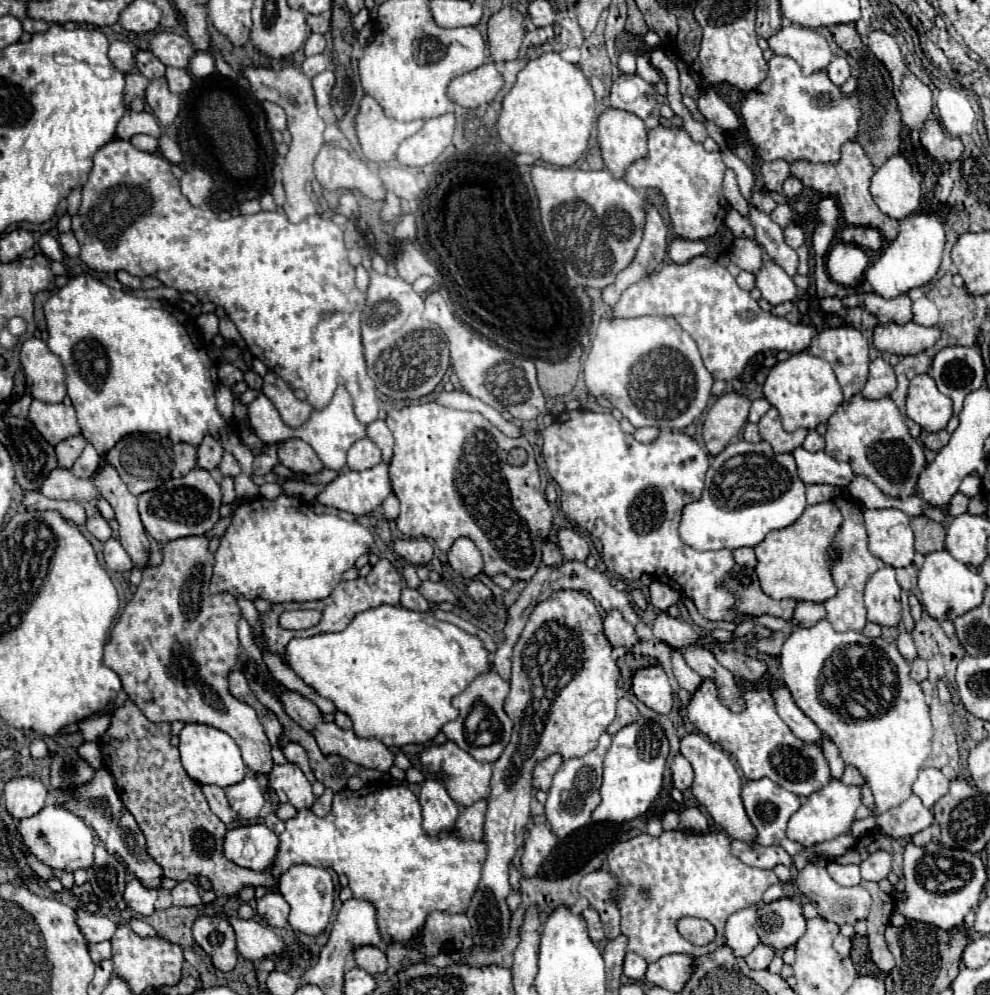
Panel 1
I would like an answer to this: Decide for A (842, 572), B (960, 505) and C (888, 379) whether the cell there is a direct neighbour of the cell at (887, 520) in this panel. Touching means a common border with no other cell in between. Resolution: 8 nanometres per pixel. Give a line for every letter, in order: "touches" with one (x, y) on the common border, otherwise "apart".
A: touches (868, 540)
B: apart
C: apart

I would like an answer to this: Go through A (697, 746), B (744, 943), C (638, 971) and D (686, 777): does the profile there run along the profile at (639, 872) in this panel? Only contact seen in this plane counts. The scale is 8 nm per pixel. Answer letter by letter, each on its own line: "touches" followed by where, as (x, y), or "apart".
A: touches (726, 833)
B: touches (732, 914)
C: touches (639, 956)
D: apart

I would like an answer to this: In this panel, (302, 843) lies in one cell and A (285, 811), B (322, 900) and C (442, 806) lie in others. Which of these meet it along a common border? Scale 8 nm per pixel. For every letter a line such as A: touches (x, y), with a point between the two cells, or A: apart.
A: touches (293, 817)
B: touches (305, 864)
C: touches (421, 822)

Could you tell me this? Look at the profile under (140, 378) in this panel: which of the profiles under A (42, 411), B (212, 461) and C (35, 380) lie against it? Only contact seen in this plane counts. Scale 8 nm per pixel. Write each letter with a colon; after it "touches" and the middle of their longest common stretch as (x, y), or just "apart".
A: touches (76, 415)
B: touches (203, 437)
C: touches (61, 364)

